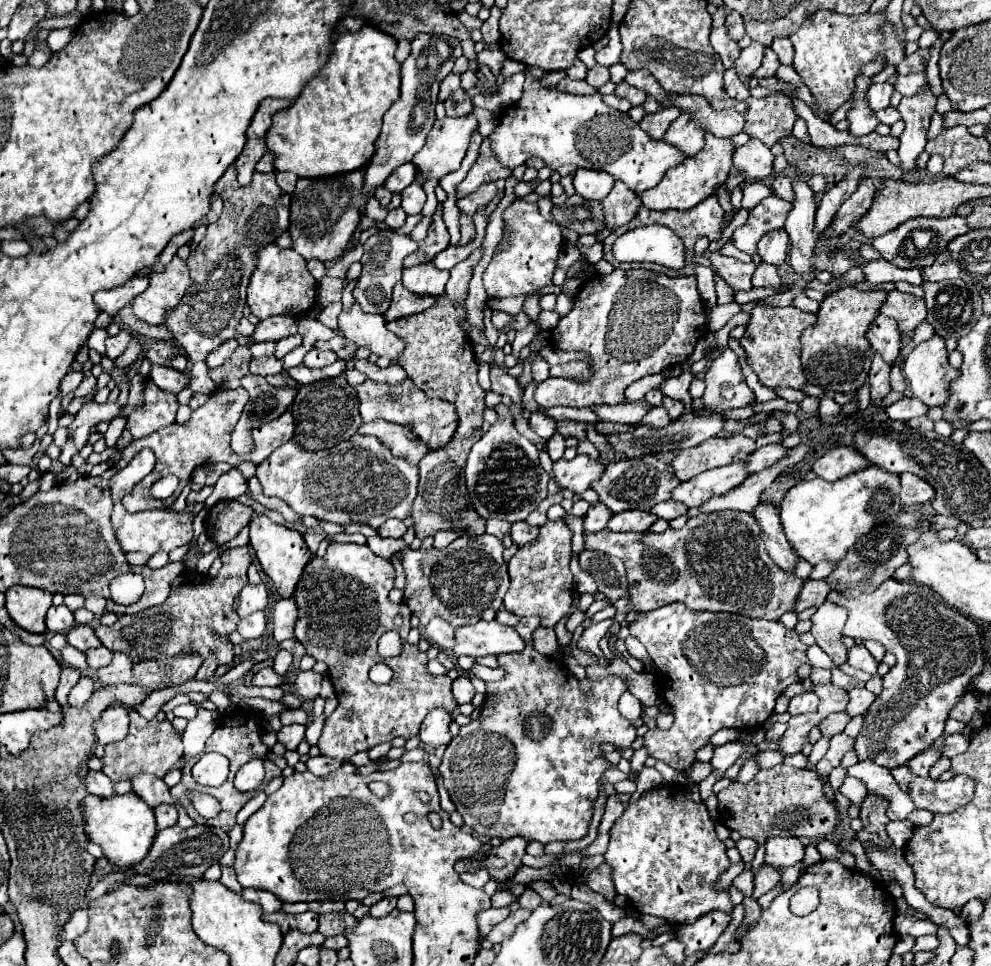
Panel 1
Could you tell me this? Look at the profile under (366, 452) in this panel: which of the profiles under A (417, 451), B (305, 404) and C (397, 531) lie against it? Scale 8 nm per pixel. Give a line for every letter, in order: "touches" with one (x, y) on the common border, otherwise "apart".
A: touches (387, 449)
B: touches (321, 449)
C: touches (389, 519)

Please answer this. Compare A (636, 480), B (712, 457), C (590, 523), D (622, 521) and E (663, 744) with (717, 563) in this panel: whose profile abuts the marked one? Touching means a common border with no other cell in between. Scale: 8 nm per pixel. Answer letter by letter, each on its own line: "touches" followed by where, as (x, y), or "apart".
A: apart
B: apart
C: touches (595, 531)
D: touches (625, 531)
E: touches (711, 611)

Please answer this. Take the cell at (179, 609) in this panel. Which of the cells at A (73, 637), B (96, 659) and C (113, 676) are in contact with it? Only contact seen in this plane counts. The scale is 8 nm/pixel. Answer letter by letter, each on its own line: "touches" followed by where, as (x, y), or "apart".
A: touches (98, 637)
B: touches (106, 647)
C: touches (125, 654)

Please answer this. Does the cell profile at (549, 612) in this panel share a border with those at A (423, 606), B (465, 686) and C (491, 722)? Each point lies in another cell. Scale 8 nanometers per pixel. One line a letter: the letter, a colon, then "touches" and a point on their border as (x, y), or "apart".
A: touches (509, 583)
B: apart
C: touches (533, 615)

